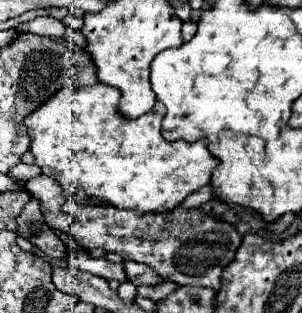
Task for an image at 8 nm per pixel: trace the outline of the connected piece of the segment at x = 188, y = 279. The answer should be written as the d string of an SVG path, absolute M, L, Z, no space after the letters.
M38 175L24 187L32 197L40 201L46 223L72 235L74 241L84 249L104 247L110 253L122 255L124 261L136 261L152 267L164 281L172 281L176 285L202 285L220 289L220 273L228 265L228 261L232 261L242 241L232 225L216 221L214 217L204 215L200 209L184 211L182 207L176 207L170 213L140 215L114 207L92 207L84 203L82 197L78 197L82 203L78 205L76 215L70 215L64 211L66 199L62 195L62 189L52 177Z

